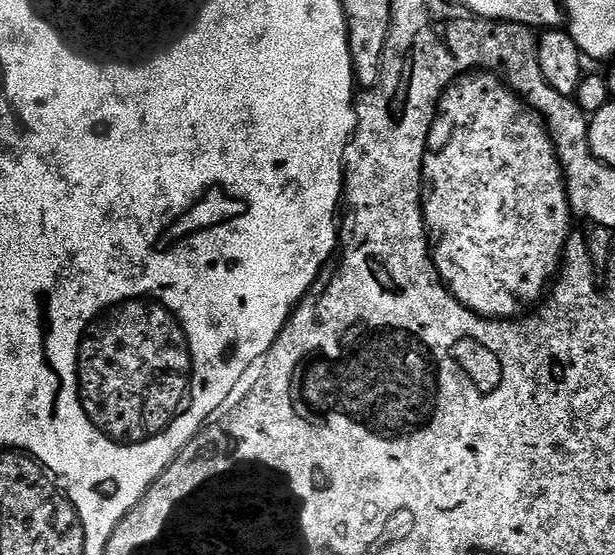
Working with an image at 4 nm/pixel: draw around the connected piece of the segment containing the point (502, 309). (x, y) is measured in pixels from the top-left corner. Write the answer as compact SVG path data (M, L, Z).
M472 70L467 74L460 74L460 77L439 97L436 119L428 135L428 145L424 155L422 203L424 205L424 229L428 232L430 255L436 266L436 272L440 276L440 283L462 306L466 306L479 316L488 317L489 320L507 320L535 309L545 299L546 289L559 273L564 245L567 244L568 234L574 227L572 207L568 204L568 189L564 182L564 173L560 167L560 160L556 156L556 148L548 136L547 128L531 107L517 96L496 73L487 70Z

